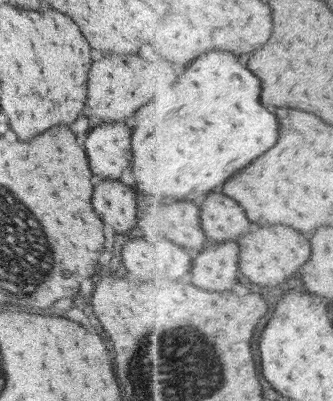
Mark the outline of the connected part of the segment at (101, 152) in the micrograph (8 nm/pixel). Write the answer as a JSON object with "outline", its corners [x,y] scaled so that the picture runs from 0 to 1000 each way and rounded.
{"outline":[[[330,304],[282,319],[252,369],[270,394],[270,419],[312,449],[354,449],[372,419],[399,401],[393,344],[396,314],[372,304]]]}

